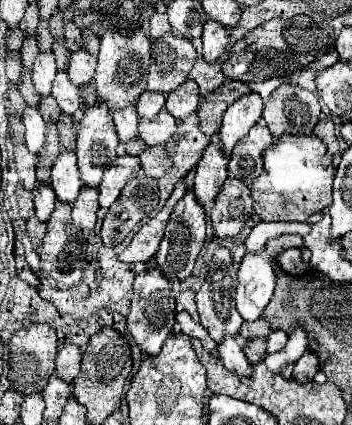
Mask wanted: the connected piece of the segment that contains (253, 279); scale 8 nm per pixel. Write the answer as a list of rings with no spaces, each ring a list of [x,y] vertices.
[[[285,234],[279,238],[271,238],[267,242],[267,250],[261,254],[247,254],[239,266],[239,284],[235,292],[236,308],[247,322],[257,320],[265,306],[269,303],[274,287],[275,274],[271,268],[271,260],[277,258],[279,250],[301,246],[303,238],[297,234]]]

